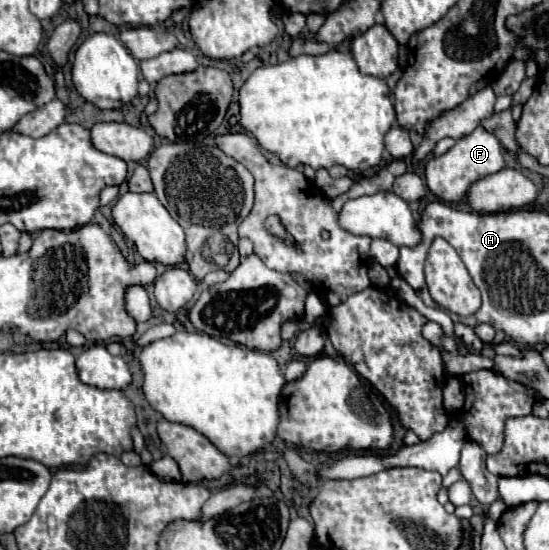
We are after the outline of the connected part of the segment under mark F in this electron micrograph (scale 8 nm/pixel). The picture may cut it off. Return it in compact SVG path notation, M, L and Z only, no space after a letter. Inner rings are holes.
M477 127L473 133L457 139L457 143L443 155L439 157L431 157L425 165L425 183L429 187L429 191L433 195L437 195L443 201L449 203L459 203L467 199L467 191L469 185L485 175L497 173L505 167L503 161L503 147L501 143L495 139L495 135L491 135L489 131L485 131L483 127Z

